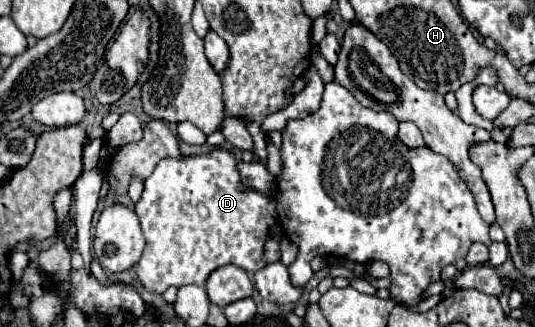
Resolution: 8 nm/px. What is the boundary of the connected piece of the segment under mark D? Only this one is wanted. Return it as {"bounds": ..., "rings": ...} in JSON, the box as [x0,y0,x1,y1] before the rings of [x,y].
{"bounds":[135,149,277,293],"rings":[[[213,149],[209,153],[201,153],[201,155],[185,155],[181,159],[161,159],[161,163],[155,167],[155,171],[151,173],[151,177],[145,179],[145,189],[141,193],[141,199],[135,203],[135,213],[139,215],[141,219],[141,227],[143,227],[143,233],[145,233],[145,251],[137,263],[137,277],[141,281],[141,285],[147,289],[147,291],[153,291],[153,293],[165,293],[167,287],[175,285],[175,287],[183,287],[183,285],[205,285],[207,277],[223,267],[223,265],[237,265],[245,271],[259,271],[261,267],[265,267],[263,263],[263,247],[265,247],[265,241],[269,237],[269,227],[271,223],[275,223],[277,219],[277,211],[275,211],[275,201],[269,197],[269,195],[261,195],[261,191],[257,189],[249,189],[241,183],[241,175],[237,171],[237,159],[233,155],[233,151],[227,151],[227,149]]]}

